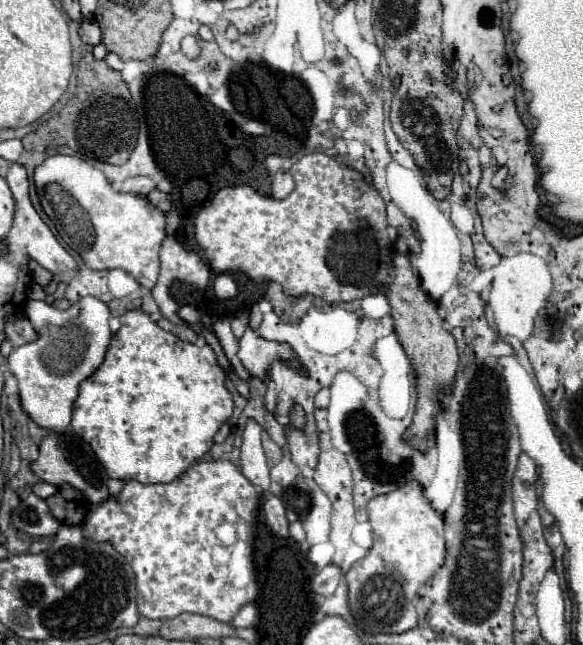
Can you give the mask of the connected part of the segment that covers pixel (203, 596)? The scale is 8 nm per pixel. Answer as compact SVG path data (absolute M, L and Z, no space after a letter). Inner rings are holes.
M197 461L183 475L179 475L171 483L145 485L145 483L139 483L139 481L127 481L127 485L123 487L123 491L117 497L109 497L97 509L89 511L89 515L85 517L85 523L83 523L83 533L85 533L85 537L89 537L93 541L111 543L131 563L131 567L135 571L135 577L137 577L137 607L139 607L139 613L143 617L165 621L165 619L173 619L173 617L177 617L181 613L199 613L199 615L213 617L213 619L223 621L223 623L231 623L233 617L237 615L239 607L243 607L245 603L251 603L255 599L255 595L257 595L257 583L255 583L255 571L253 571L253 533L251 533L251 525L255 521L257 501L259 501L257 489L241 475L241 471L233 463L229 463L229 461ZM221 523L231 523L235 527L237 539L235 539L233 545L223 545L217 539L215 527L221 525Z

